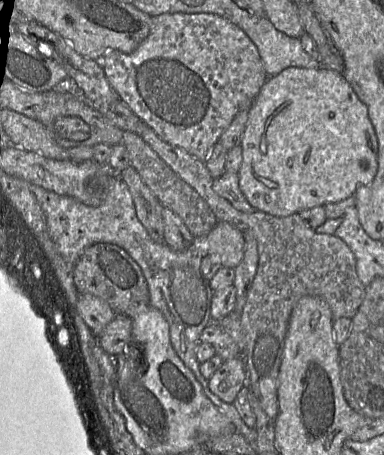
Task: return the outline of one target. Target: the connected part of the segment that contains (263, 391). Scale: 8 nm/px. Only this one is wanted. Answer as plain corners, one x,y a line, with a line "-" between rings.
141,124
139,135
145,143
208,204
218,222
227,222
242,233
251,232
257,241
258,268
241,313
241,325
246,334
243,361
246,385
268,418
275,421
278,413
278,376
284,339
294,305
303,296
322,298
330,307
333,320
352,319
364,296
365,286
356,272
356,259
340,238
318,234
305,225
298,213
277,217
264,212
243,213
236,210
213,189
213,178
205,162
185,150
161,139
149,126

